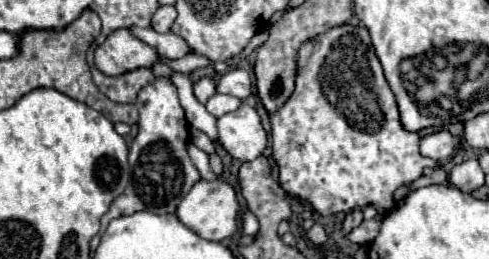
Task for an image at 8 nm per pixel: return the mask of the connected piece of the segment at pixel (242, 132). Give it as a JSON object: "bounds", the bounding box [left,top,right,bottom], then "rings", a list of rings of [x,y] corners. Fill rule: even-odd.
{"bounds":[218,104,268,162],"rings":[[[248,104],[218,118],[218,136],[222,148],[240,162],[258,158],[268,144],[268,134],[260,124],[260,116]]]}

